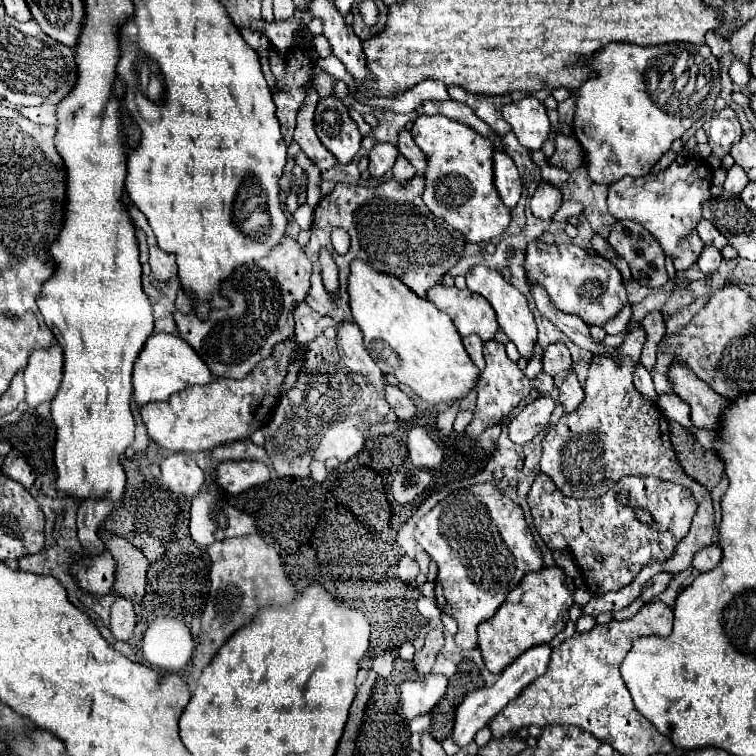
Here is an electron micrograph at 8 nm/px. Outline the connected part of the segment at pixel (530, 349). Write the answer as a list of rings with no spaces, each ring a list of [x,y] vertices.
[[[475,266],[475,268],[471,268],[465,278],[467,278],[467,288],[469,288],[471,292],[481,294],[481,296],[493,306],[501,330],[503,330],[503,332],[509,336],[509,340],[517,346],[519,354],[521,354],[525,360],[531,360],[533,354],[535,354],[535,344],[537,344],[537,326],[535,326],[533,314],[531,314],[531,310],[529,310],[527,298],[525,298],[515,286],[511,286],[497,270],[491,270],[491,268],[485,268],[485,266]]]

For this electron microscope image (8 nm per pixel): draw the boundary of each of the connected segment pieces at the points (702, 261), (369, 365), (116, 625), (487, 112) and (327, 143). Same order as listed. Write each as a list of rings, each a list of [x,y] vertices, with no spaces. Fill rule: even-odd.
[[[705,246],[703,252],[701,252],[701,256],[699,256],[699,260],[697,260],[697,264],[699,264],[699,268],[701,268],[701,272],[703,272],[705,276],[711,276],[713,272],[719,270],[721,260],[723,260],[721,250],[711,248],[711,246]]]
[[[345,322],[339,326],[337,334],[337,350],[343,362],[353,370],[363,374],[379,392],[379,396],[385,396],[385,376],[379,370],[379,366],[369,356],[369,350],[363,346],[363,332],[357,328],[357,324]]]
[[[115,598],[111,606],[111,624],[109,630],[117,640],[129,640],[133,636],[135,628],[135,612],[133,612],[133,602],[127,598]]]
[[[449,86],[447,92],[449,92],[449,98],[467,104],[477,114],[479,120],[483,120],[485,124],[489,124],[493,128],[493,132],[497,132],[497,136],[505,136],[511,130],[511,126],[501,116],[501,108],[511,102],[509,94],[501,94],[501,96],[469,94],[461,86]]]
[[[319,98],[315,110],[315,132],[321,144],[337,158],[339,164],[349,164],[361,148],[361,134],[345,104],[335,98]]]

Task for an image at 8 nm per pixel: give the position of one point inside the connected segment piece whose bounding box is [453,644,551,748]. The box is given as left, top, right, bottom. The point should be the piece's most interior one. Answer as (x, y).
(479, 707)

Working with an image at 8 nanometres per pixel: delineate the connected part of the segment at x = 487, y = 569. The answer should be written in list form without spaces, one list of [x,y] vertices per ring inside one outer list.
[[[495,482],[473,484],[445,496],[433,510],[429,510],[415,528],[415,540],[423,546],[423,550],[437,564],[439,574],[435,580],[435,598],[441,612],[453,616],[459,624],[459,632],[455,634],[455,642],[463,650],[471,650],[477,646],[477,624],[489,620],[497,608],[503,604],[507,594],[519,584],[519,580],[543,568],[541,550],[537,548],[529,526],[525,522],[523,510],[515,504]]]

